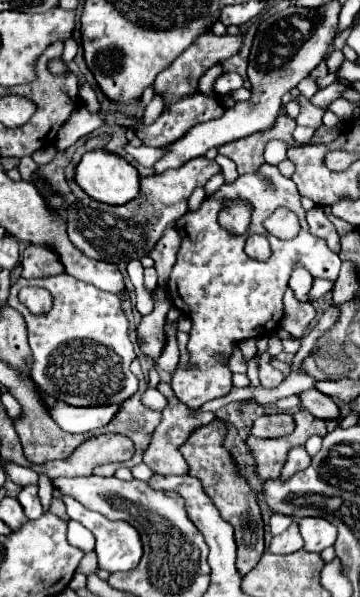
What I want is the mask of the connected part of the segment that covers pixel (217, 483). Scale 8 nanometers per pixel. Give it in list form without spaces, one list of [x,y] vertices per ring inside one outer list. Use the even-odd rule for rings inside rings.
[[[215,418],[211,424],[205,424],[201,428],[195,428],[185,444],[181,444],[179,452],[189,464],[189,474],[199,478],[203,484],[203,490],[207,496],[215,502],[221,516],[233,526],[235,530],[235,542],[237,542],[237,570],[241,576],[245,576],[263,556],[265,542],[263,542],[263,518],[261,508],[257,502],[257,492],[251,488],[247,478],[241,474],[237,460],[227,452],[223,446],[223,440],[227,436],[227,426],[223,420]]]

